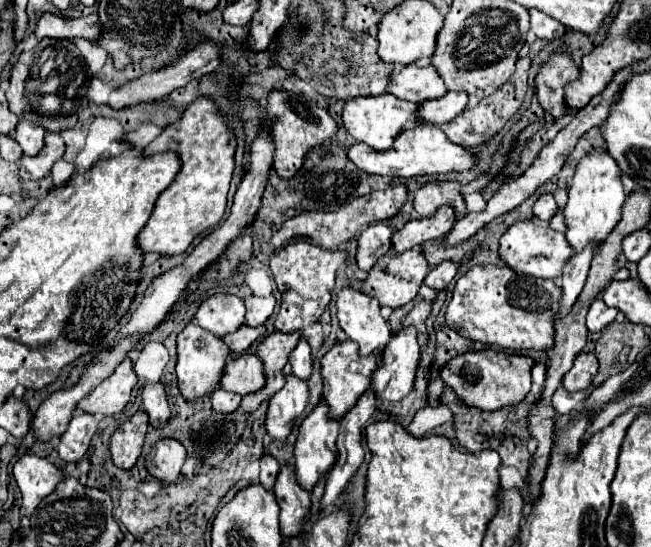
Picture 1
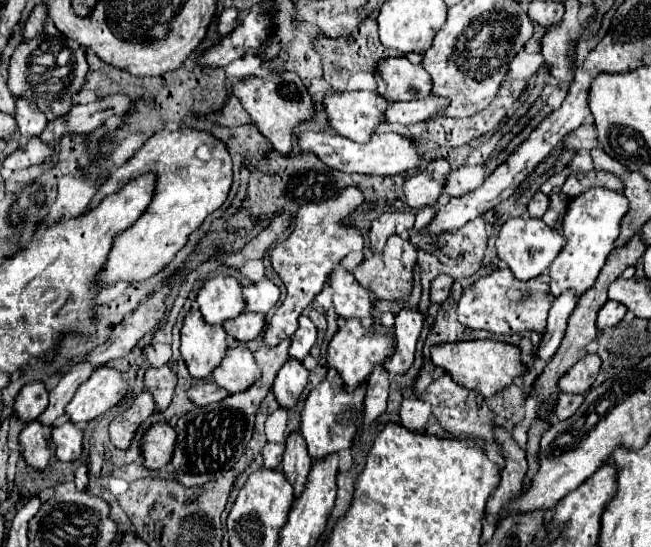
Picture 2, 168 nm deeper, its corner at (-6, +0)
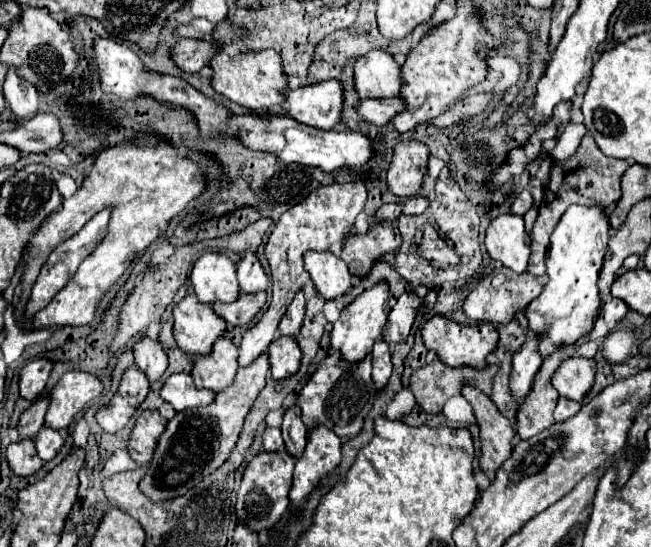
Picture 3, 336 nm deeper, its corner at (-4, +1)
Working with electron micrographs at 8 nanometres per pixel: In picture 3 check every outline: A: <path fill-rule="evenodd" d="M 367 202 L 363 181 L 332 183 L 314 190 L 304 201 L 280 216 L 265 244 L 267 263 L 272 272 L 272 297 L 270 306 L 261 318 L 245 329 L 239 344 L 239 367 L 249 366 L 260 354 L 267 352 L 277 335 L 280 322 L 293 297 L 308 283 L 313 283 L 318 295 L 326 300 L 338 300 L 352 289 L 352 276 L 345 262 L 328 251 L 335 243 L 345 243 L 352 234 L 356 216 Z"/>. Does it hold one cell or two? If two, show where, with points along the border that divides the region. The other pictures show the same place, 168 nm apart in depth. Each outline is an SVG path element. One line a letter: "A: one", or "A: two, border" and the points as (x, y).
A: two, border (327, 251), (309, 250), (303, 256), (303, 267), (310, 275), (312, 281)

